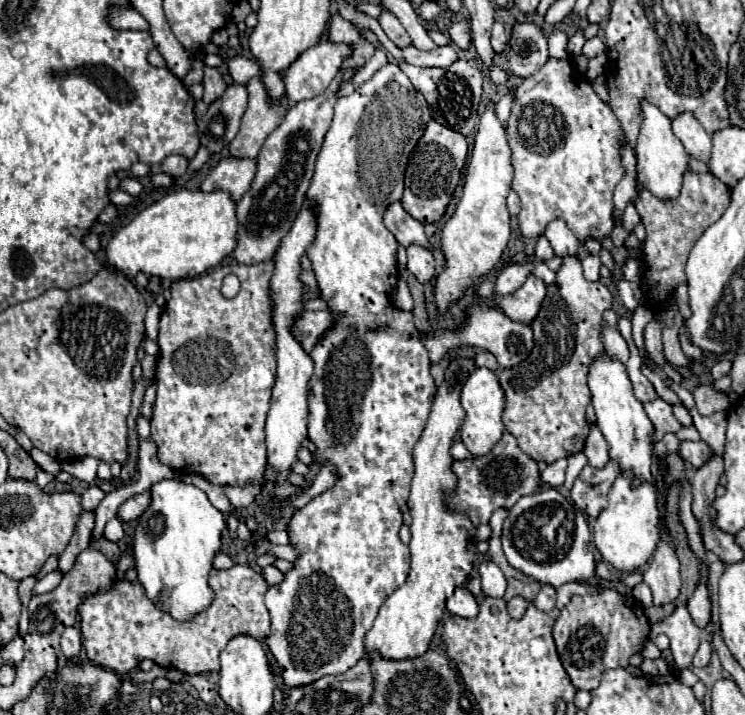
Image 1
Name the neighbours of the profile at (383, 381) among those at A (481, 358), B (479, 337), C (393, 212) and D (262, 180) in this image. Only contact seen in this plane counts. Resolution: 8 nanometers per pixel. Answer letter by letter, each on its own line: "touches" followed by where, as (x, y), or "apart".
A: apart
B: touches (426, 348)
C: touches (386, 226)
D: touches (320, 147)

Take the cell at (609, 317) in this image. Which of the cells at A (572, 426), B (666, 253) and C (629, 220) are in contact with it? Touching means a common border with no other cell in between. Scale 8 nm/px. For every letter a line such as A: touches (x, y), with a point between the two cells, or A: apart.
A: touches (599, 328)
B: apart
C: apart

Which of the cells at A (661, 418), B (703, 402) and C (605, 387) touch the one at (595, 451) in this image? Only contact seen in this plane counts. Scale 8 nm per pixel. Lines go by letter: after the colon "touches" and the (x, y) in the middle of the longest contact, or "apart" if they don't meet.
A: apart
B: apart
C: touches (604, 438)

